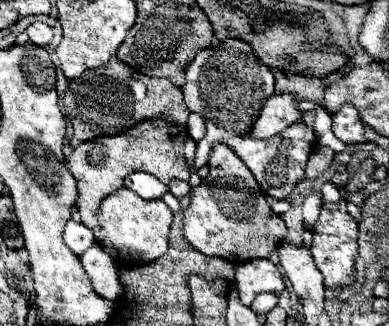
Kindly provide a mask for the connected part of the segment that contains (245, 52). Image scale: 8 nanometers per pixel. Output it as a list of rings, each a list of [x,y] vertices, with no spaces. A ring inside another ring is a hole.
[[[228,38],[224,42],[214,42],[210,48],[198,52],[198,56],[188,64],[186,68],[186,84],[182,88],[184,92],[184,102],[192,112],[198,112],[204,122],[206,122],[206,136],[196,144],[196,156],[194,156],[194,166],[202,168],[208,164],[208,154],[212,150],[214,144],[228,144],[230,150],[248,166],[248,170],[254,174],[254,178],[258,180],[258,184],[262,186],[262,190],[272,196],[272,198],[286,198],[298,182],[302,182],[306,178],[306,162],[310,152],[316,146],[316,134],[314,134],[314,112],[306,112],[306,122],[292,126],[290,130],[280,132],[274,138],[264,140],[253,139],[247,135],[252,132],[252,120],[256,120],[256,116],[260,114],[260,108],[264,106],[264,100],[270,98],[274,94],[274,74],[268,66],[264,66],[258,56],[252,52],[252,48],[236,38]],[[244,72],[254,72],[254,78],[240,78],[240,74]]]

